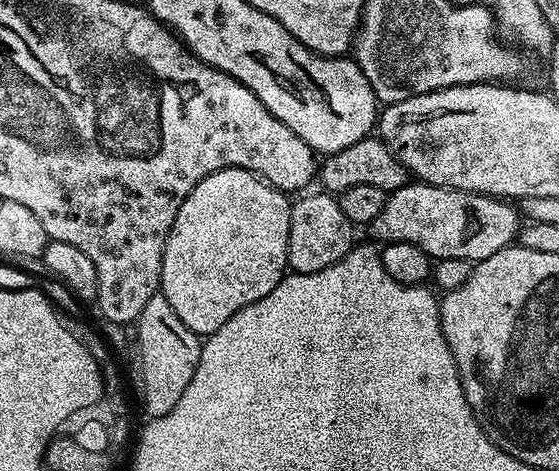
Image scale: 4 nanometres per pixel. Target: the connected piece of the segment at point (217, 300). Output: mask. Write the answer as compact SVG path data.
M241 168L218 170L210 174L210 178L202 178L202 182L190 190L166 238L160 292L166 302L174 306L174 314L178 314L197 336L207 338L222 330L238 310L258 302L258 298L266 298L266 294L284 279L289 267L287 242L291 208L285 193Z

